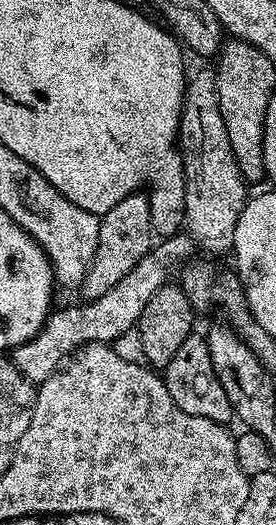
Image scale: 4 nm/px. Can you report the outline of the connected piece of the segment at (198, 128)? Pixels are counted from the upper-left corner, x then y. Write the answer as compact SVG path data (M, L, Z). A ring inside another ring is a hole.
M214 69L199 70L186 79L177 145L183 155L186 233L198 249L200 246L211 254L223 254L226 250L228 253L235 245L237 220L249 197L249 186L243 181L237 160L233 160L233 148L229 148Z

